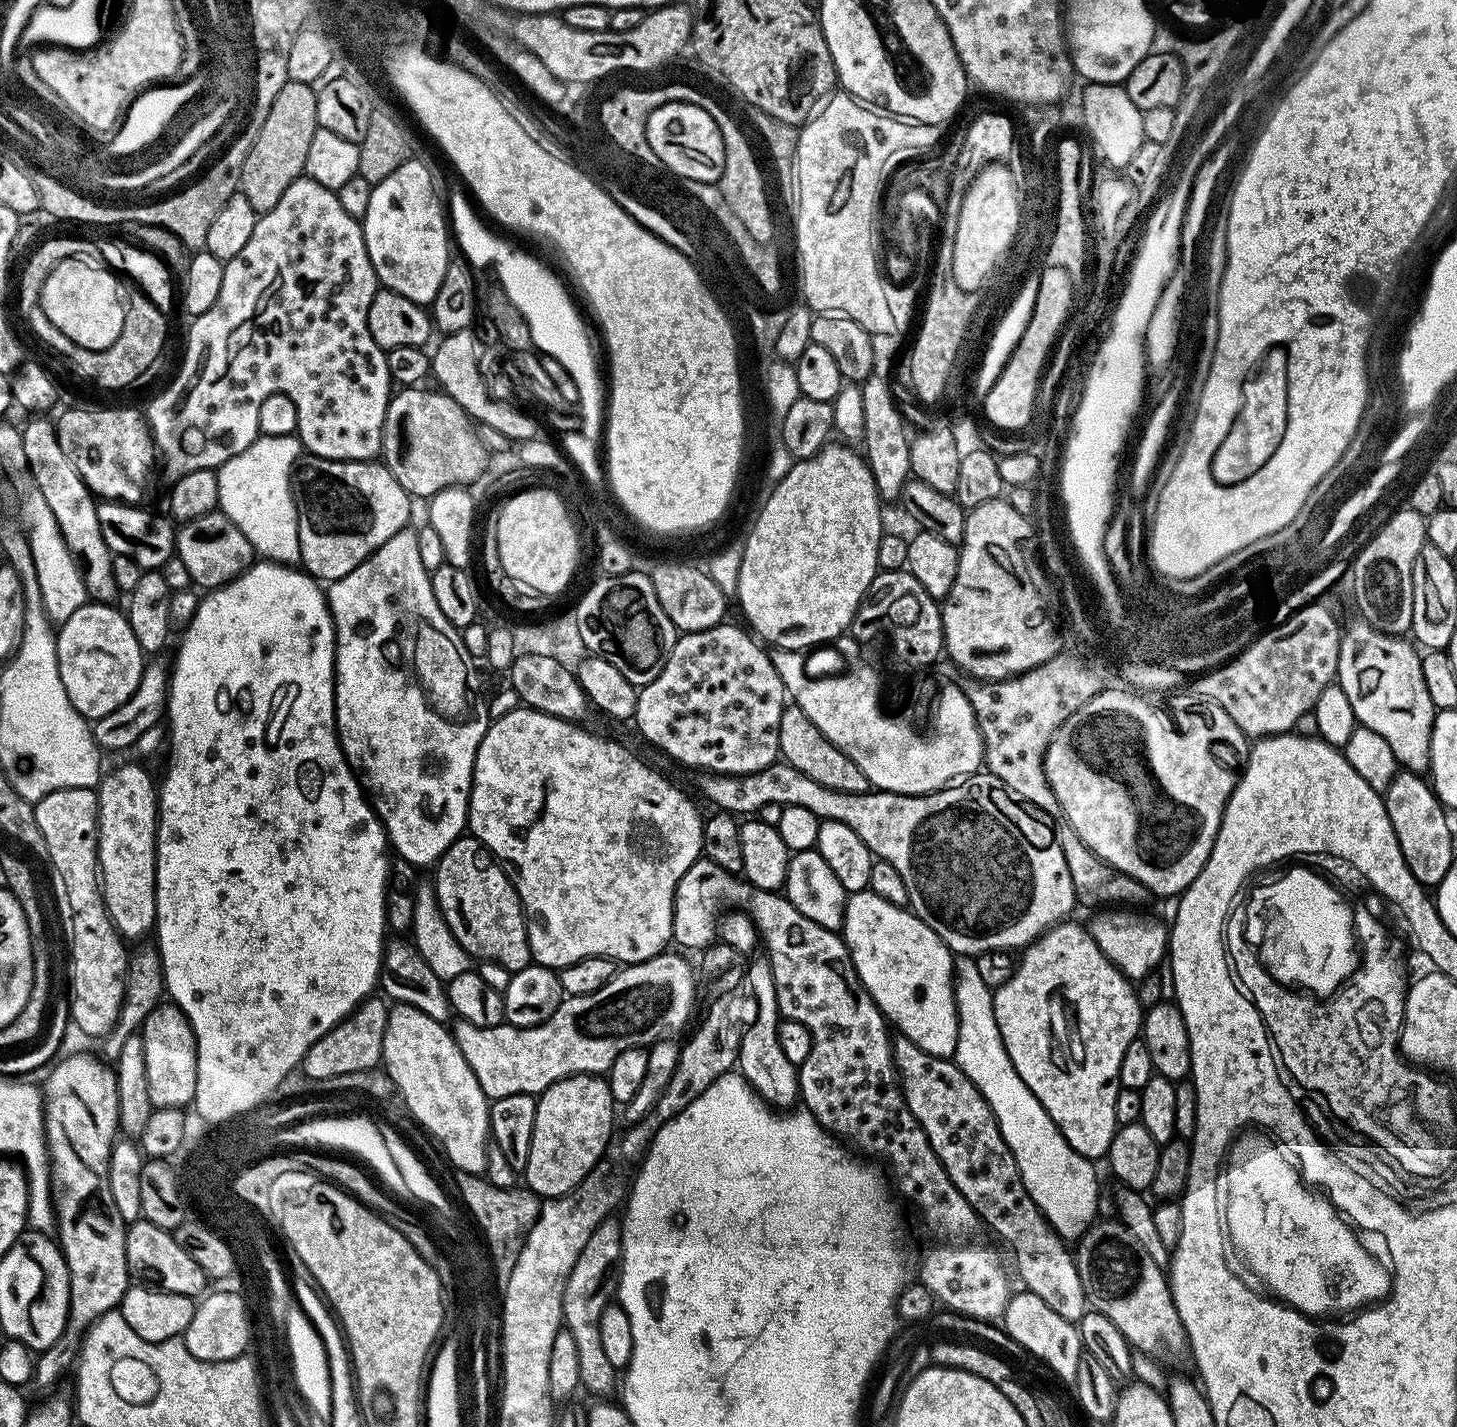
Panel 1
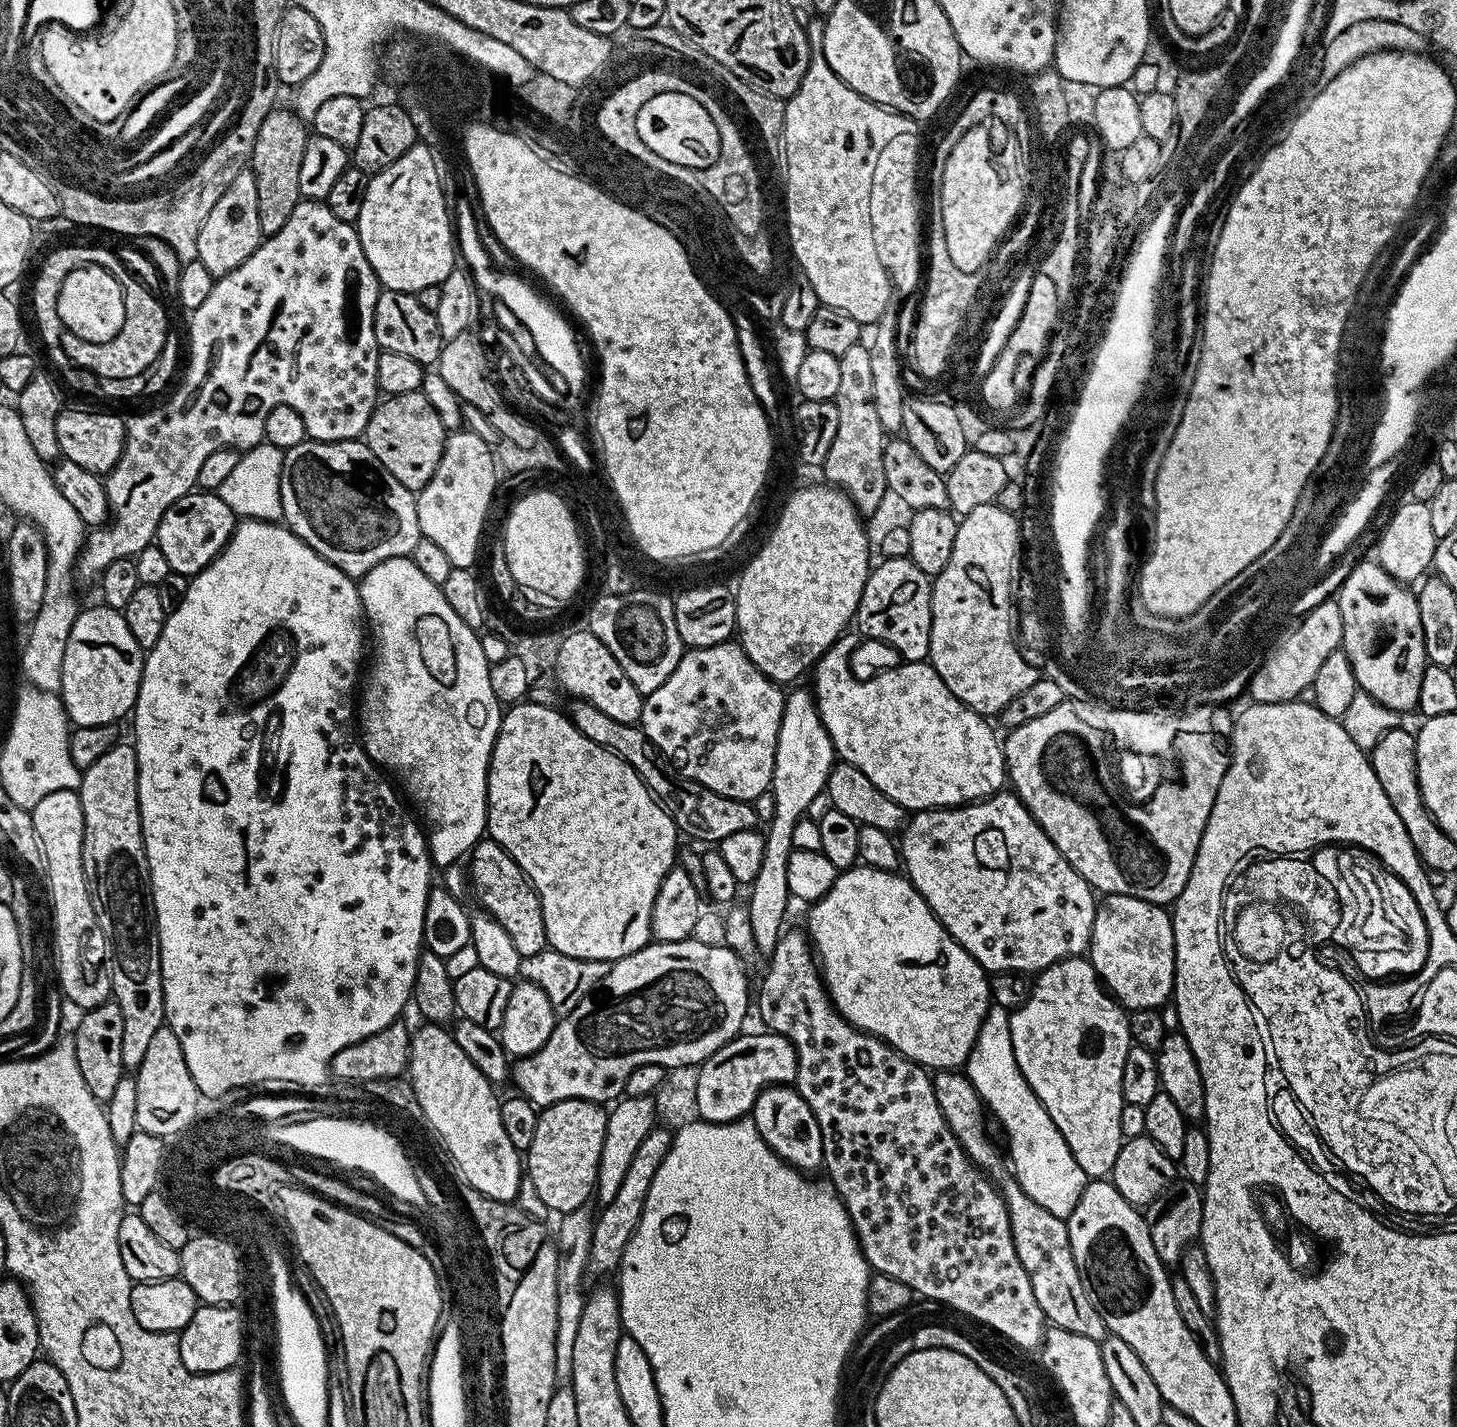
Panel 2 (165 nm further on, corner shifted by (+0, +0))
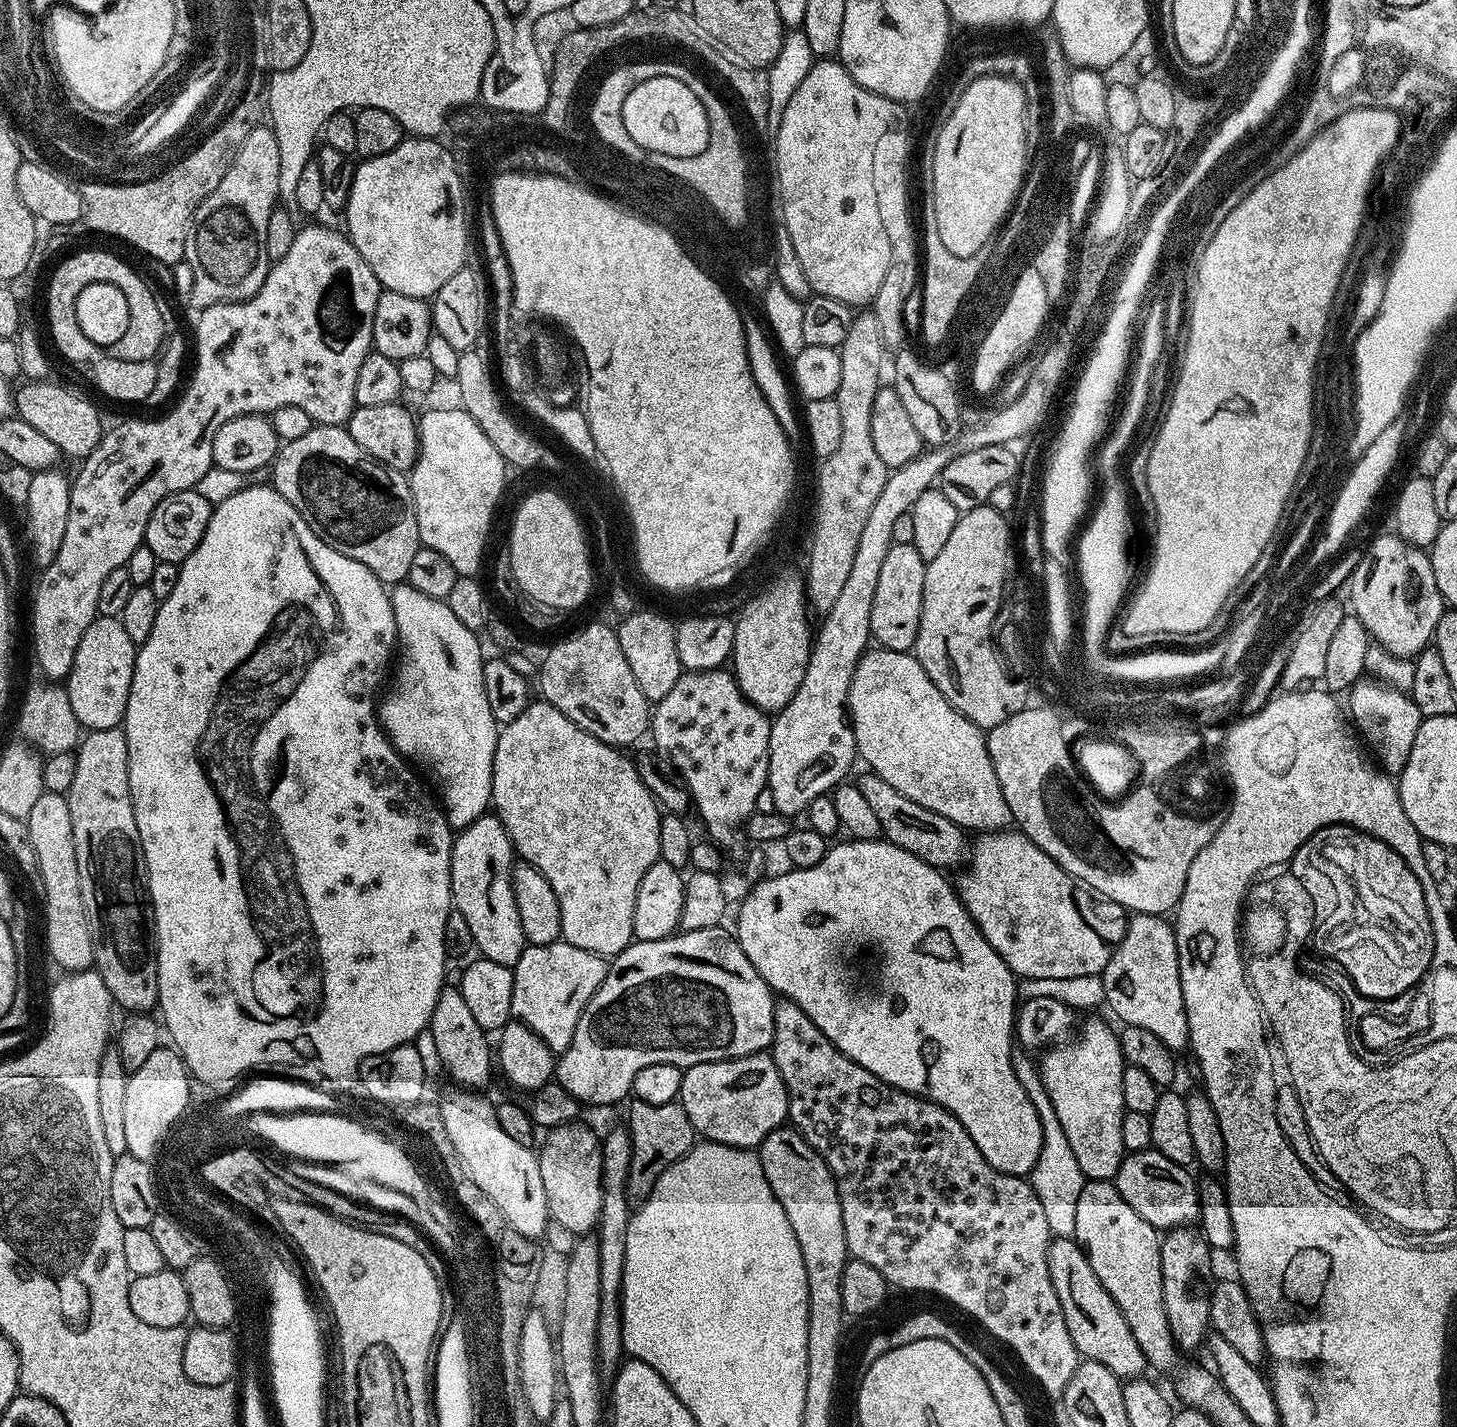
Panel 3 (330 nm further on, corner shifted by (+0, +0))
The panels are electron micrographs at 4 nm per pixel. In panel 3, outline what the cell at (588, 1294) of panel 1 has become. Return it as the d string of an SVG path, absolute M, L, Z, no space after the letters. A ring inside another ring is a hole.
M633 1099L631 1103L626 1121L627 1129L632 1133L630 1174L626 1178L626 1194L629 1205L639 1206L646 1202L646 1198L650 1198L658 1178L662 1178L664 1171L688 1153L698 1133L679 1102L650 1106L650 1102Z

